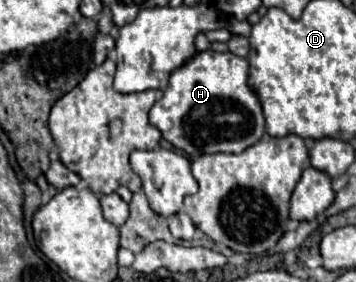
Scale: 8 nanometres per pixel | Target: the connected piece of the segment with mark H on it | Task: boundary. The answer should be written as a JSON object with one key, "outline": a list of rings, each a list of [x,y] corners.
{"outline":[[[201,51],[171,73],[163,97],[151,107],[149,121],[163,137],[191,157],[203,153],[241,153],[265,133],[257,91],[249,85],[249,63],[229,51]]]}

